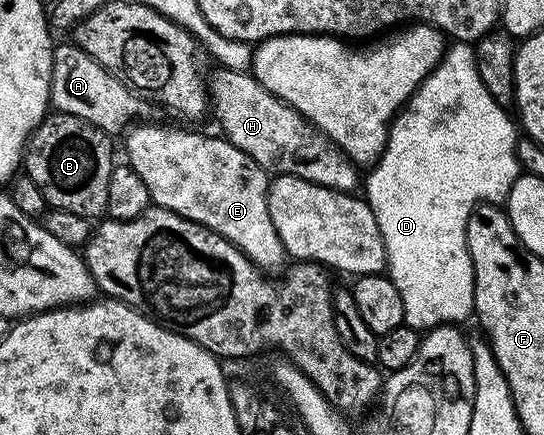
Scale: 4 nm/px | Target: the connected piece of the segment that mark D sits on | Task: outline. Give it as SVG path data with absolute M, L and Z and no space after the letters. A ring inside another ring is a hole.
M451 43L446 46L443 58L439 65L419 85L419 90L411 96L411 100L403 106L395 115L391 123L391 130L385 143L385 151L379 156L379 160L370 166L368 175L365 177L365 200L370 205L373 215L377 219L377 227L381 231L381 239L385 243L387 252L386 272L391 281L401 291L401 303L405 303L405 324L410 329L430 331L438 329L440 325L460 323L475 312L475 280L473 279L473 263L467 250L467 224L469 215L481 204L502 206L506 202L513 183L521 175L519 160L515 154L515 143L517 140L517 125L507 114L508 110L489 95L485 83L481 83L481 75L477 75L477 63L475 62L475 47L471 43Z

